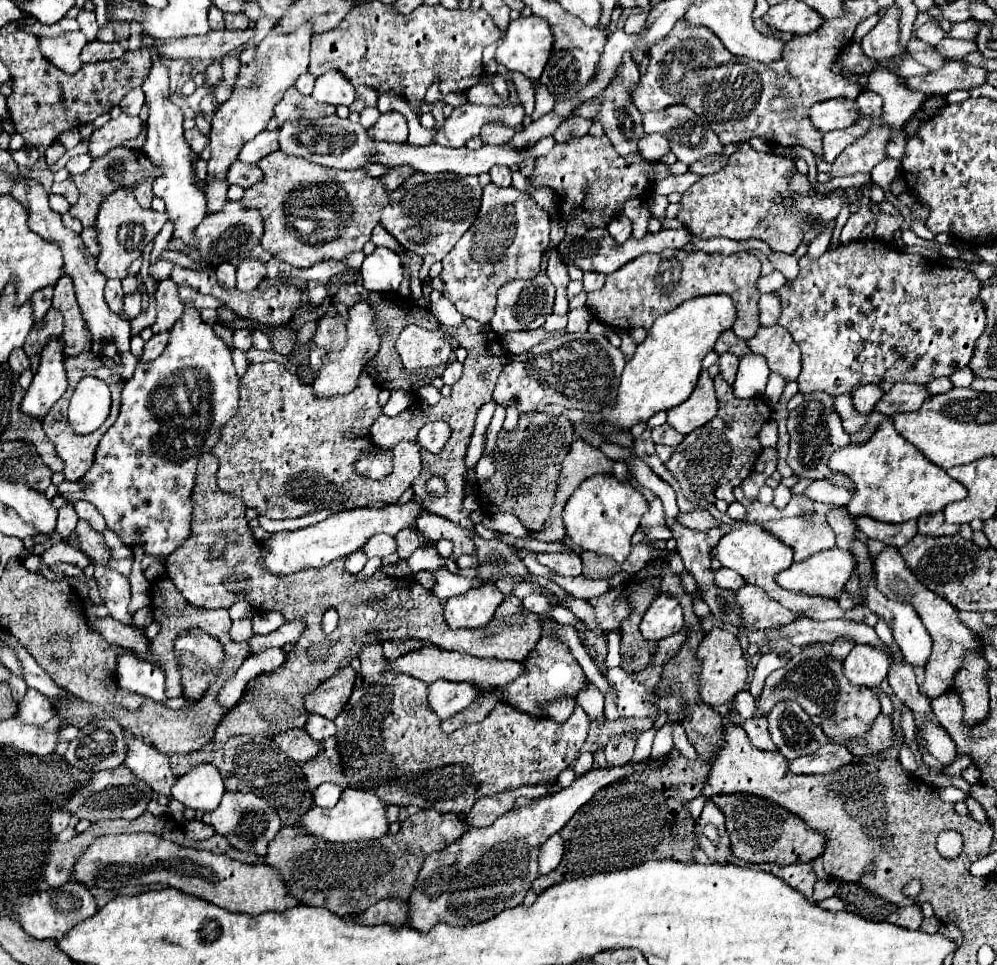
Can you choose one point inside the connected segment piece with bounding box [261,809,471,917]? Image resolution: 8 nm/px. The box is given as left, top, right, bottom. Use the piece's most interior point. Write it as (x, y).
(345, 878)

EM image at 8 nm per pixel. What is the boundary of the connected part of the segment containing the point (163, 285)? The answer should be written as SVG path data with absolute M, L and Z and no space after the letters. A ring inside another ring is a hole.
M163 279L157 285L157 321L153 323L153 333L161 333L161 331L169 331L181 317L181 313L185 311L185 305L179 299L177 293L177 285L171 279Z

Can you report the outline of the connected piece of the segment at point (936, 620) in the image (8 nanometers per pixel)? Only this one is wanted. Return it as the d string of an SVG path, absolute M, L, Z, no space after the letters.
M887 545L879 555L875 555L873 567L875 567L875 583L877 583L877 589L881 593L885 593L885 597L889 597L893 601L913 603L913 607L919 613L923 625L927 627L927 631L929 631L929 635L933 639L933 649L931 649L931 657L929 657L929 661L925 665L925 679L923 679L923 685L921 687L923 687L925 695L931 697L931 699L943 695L949 689L949 685L951 685L951 681L953 681L953 677L955 677L955 673L957 673L957 669L961 665L963 651L971 649L975 653L981 653L977 649L977 645L973 645L973 631L969 631L959 621L957 611L955 611L953 605L945 603L943 597L937 597L933 591L929 591L925 585L921 585L917 581L917 577L905 565L905 561L903 561L903 557L901 557L901 553L899 553L897 547Z

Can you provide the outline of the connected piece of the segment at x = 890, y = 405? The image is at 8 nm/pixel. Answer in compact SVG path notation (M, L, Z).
M897 383L875 403L875 411L883 415L893 415L897 411L913 411L919 409L925 397L929 397L929 393L923 385Z

